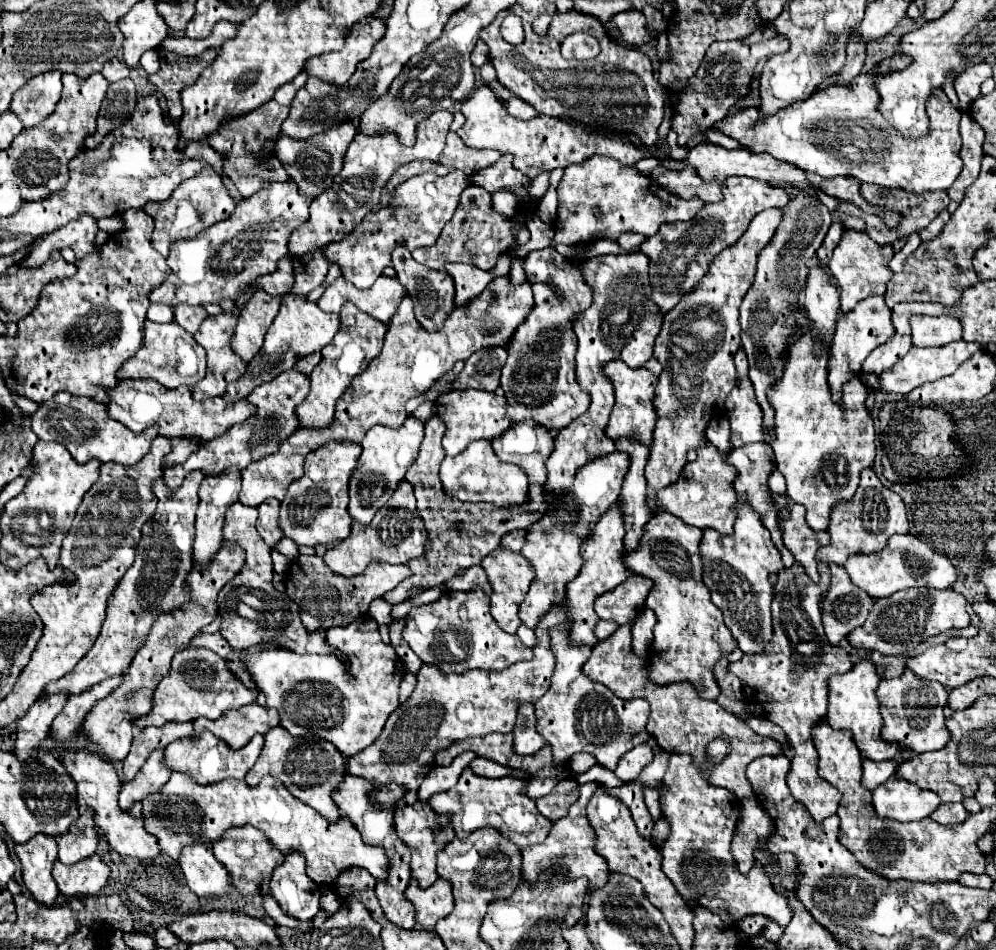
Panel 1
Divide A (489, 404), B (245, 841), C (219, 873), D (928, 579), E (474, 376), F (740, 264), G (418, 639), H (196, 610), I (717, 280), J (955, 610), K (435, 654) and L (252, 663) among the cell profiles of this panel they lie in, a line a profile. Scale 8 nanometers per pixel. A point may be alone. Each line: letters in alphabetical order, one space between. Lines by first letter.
A
B
C
D
E
F I
G K
H
J
L

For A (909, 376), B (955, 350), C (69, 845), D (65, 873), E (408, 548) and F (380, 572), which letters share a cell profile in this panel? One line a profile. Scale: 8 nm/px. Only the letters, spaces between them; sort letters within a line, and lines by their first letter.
A B
C
D
E
F

